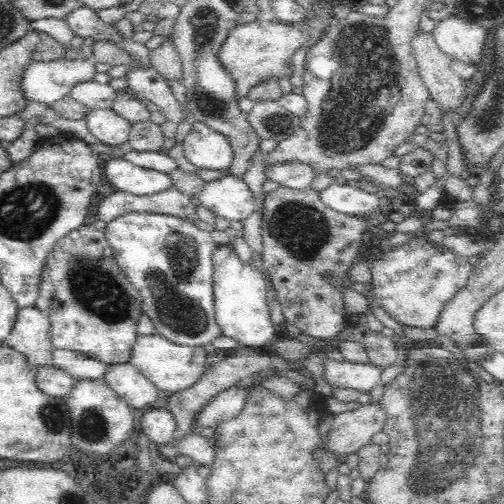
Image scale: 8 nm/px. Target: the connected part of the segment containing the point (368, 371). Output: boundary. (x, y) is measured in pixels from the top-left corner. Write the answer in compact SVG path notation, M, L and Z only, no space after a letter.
M325 359L322 379L332 387L352 388L363 392L370 392L379 384L382 370L372 363L339 362Z

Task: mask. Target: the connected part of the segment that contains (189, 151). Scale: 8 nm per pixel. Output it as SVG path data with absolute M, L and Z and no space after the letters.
M198 121L183 138L183 154L198 169L208 168L226 173L232 162L232 147L226 136Z

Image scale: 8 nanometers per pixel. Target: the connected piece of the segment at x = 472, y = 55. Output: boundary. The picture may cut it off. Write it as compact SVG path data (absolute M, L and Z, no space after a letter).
M452 15L435 26L433 37L444 54L477 67L489 30Z

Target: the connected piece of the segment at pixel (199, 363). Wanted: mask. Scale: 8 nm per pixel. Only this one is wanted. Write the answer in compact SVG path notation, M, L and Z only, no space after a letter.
M160 334L150 336L139 335L132 344L130 362L146 377L158 390L166 392L180 392L192 386L208 368L206 350L201 346L178 345L165 339Z

